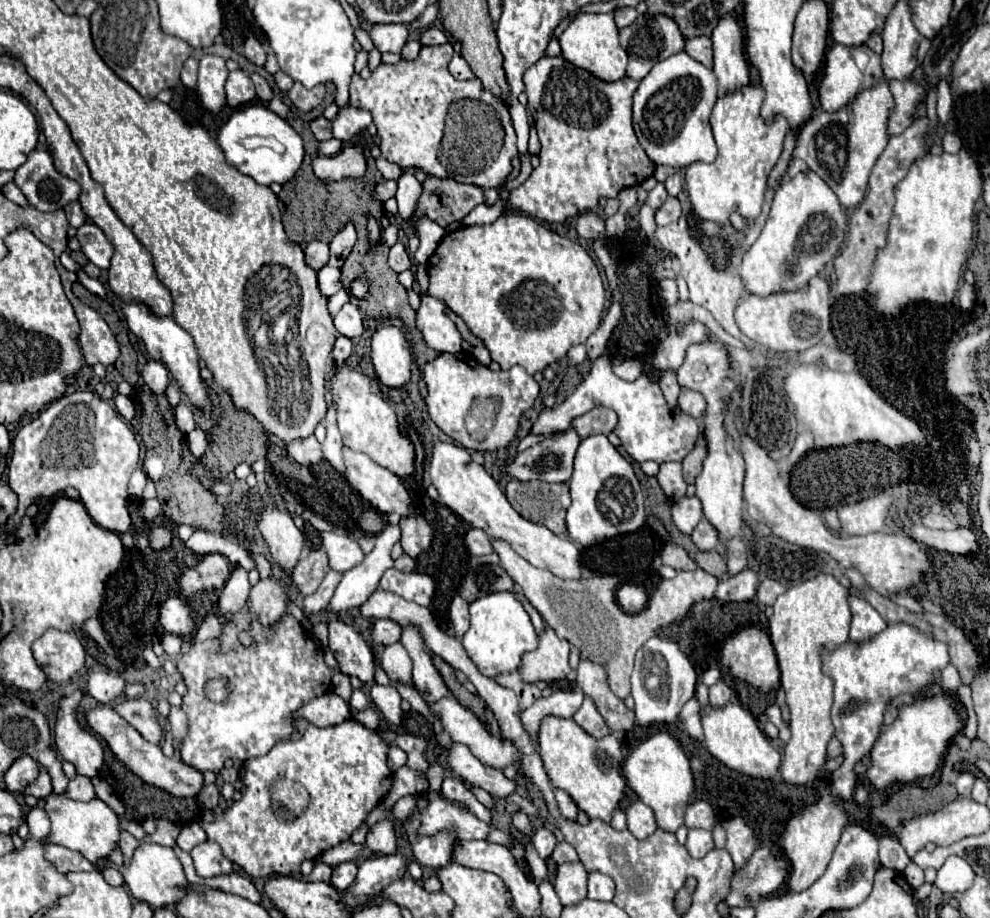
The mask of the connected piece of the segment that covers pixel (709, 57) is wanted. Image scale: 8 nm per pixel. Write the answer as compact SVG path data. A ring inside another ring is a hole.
M697 36L695 40L687 40L685 52L691 58L699 60L703 66L713 68L713 48L711 48L711 40L707 36Z

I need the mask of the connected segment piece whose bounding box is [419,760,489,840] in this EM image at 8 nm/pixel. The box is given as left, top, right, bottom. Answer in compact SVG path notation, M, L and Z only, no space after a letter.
M435 760L426 772L431 794L427 792L427 808L421 812L419 836L433 836L435 832L447 830L457 840L483 840L489 832L489 824L479 820L465 806L443 798L439 775L444 771L444 766Z

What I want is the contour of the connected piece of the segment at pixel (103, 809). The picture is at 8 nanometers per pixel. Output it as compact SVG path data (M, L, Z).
M51 792L49 796L45 796L45 812L51 818L49 842L65 846L69 850L79 850L89 862L109 856L115 844L119 842L117 814L99 798L91 802L77 802L77 800L67 798L65 794Z

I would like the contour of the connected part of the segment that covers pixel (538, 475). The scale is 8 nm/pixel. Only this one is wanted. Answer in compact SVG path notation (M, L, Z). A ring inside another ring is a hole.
M567 428L565 432L545 438L539 444L517 454L505 472L517 480L543 480L543 482L569 482L573 472L573 458L581 444L581 436Z

